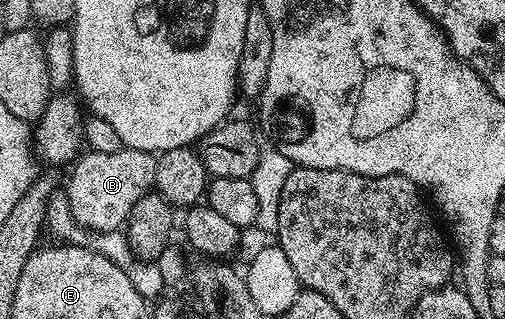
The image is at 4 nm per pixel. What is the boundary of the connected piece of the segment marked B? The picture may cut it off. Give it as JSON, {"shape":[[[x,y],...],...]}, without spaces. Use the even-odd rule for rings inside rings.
{"shape":[[[124,147],[116,153],[89,150],[75,160],[68,179],[66,198],[76,212],[76,218],[97,232],[119,231],[130,217],[138,197],[153,190],[156,182],[157,156],[151,151],[135,151]],[[76,167],[76,168],[75,168]]]}

